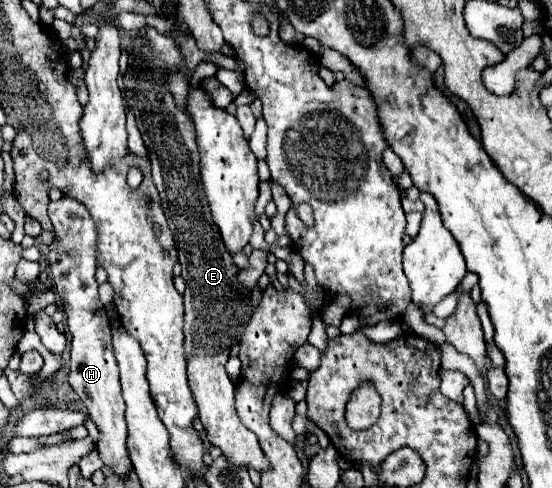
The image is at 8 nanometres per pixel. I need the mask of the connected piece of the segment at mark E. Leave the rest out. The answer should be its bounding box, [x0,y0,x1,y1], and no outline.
[124,28,270,472]

